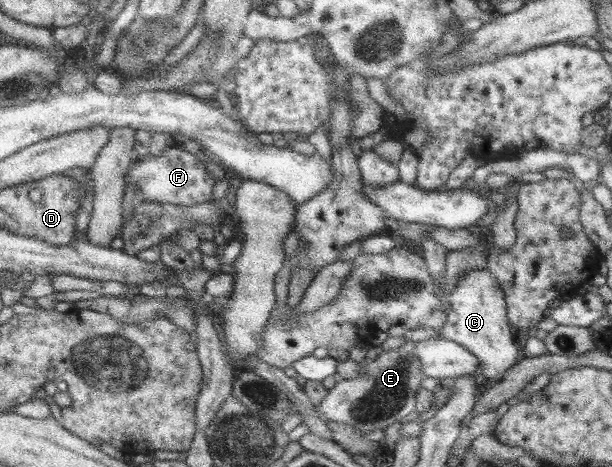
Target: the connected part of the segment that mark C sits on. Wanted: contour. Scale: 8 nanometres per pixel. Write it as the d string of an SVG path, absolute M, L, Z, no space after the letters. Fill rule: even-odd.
M486 269L468 270L455 279L446 319L438 329L446 338L465 347L478 360L478 371L490 381L500 381L503 373L522 356L510 333L502 290Z

